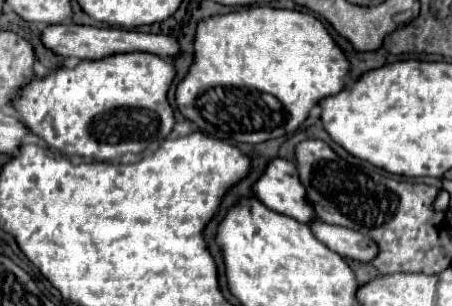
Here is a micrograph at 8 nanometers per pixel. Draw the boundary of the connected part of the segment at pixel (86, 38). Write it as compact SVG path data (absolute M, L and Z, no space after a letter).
M55 24L47 26L41 34L41 40L47 48L57 52L65 58L81 58L81 60L101 60L111 54L125 54L125 52L151 52L161 58L175 60L179 56L179 42L167 34L143 34L137 30L121 30L121 28L93 28L93 26L77 26L77 24Z

